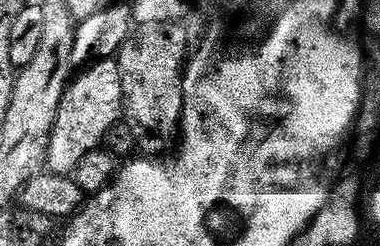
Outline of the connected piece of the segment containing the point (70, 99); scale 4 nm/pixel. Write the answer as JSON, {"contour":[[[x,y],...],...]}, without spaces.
{"contour":[[[115,59],[93,61],[82,71],[76,72],[67,82],[67,90],[61,95],[57,107],[57,119],[53,119],[53,131],[49,135],[46,168],[52,173],[70,174],[89,155],[89,151],[103,145],[103,137],[123,116],[121,75]]]}

